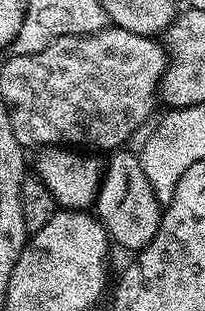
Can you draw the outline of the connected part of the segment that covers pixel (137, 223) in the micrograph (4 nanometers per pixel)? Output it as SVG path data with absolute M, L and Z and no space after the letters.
M115 151L106 158L103 170L103 182L99 184L99 193L93 206L99 221L107 231L110 240L123 249L138 251L144 249L157 235L157 227L163 218L163 209L157 195L153 195L153 187L149 187L149 179L145 179L145 171L141 167L138 156L134 152Z

